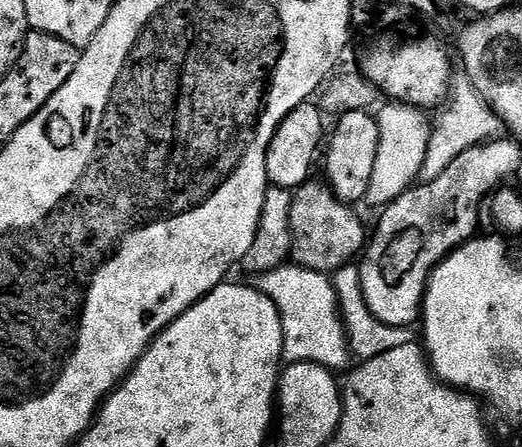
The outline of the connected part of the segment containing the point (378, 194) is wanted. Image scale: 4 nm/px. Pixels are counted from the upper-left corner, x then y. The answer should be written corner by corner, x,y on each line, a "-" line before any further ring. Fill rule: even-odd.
392,102
384,106
382,112
376,113
379,150
375,154
375,167
364,198
364,203
376,210
383,210
421,180
423,162
427,162
427,146
433,133
433,124
422,109

